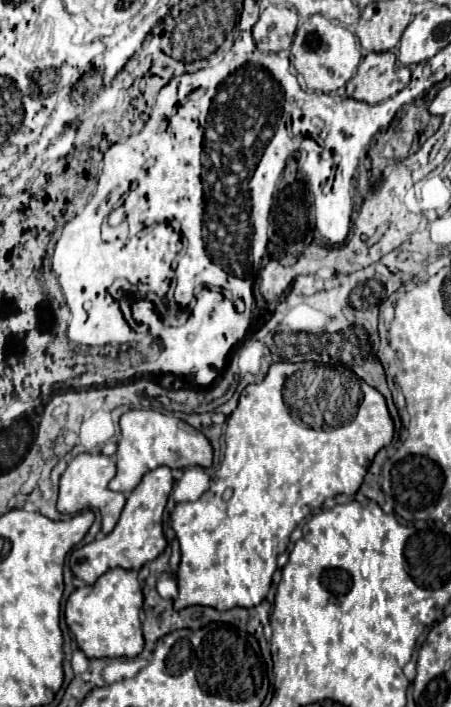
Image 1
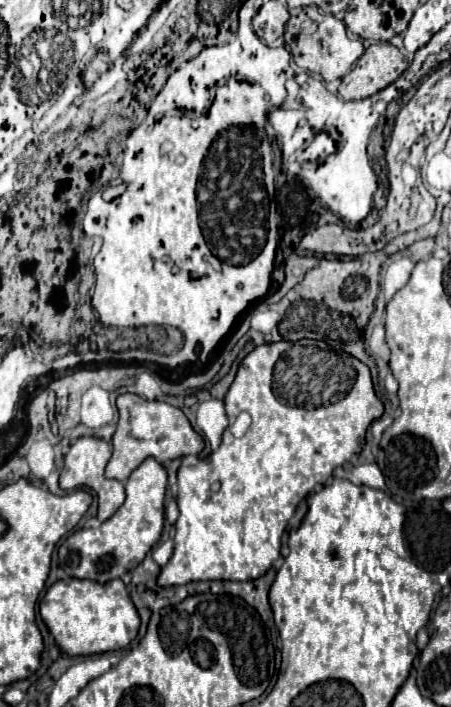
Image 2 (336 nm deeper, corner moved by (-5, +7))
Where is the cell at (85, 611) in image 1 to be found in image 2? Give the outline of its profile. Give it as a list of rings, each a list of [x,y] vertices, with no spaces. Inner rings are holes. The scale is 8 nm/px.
[[[76,578],[58,580],[42,598],[40,614],[58,648],[68,656],[88,656],[126,648],[140,630],[140,616],[120,578],[106,584]]]

